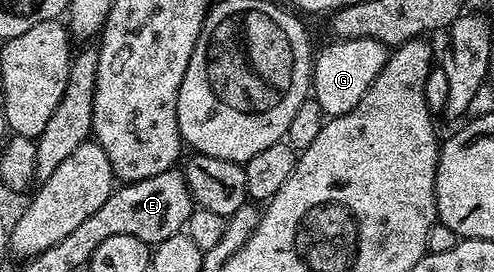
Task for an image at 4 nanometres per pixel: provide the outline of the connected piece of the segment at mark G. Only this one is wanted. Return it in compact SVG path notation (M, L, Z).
M363 38L362 40L332 40L324 51L317 53L312 67L311 93L314 95L325 115L335 116L350 112L362 96L366 96L366 88L374 84L378 72L386 64L389 51L378 40Z

